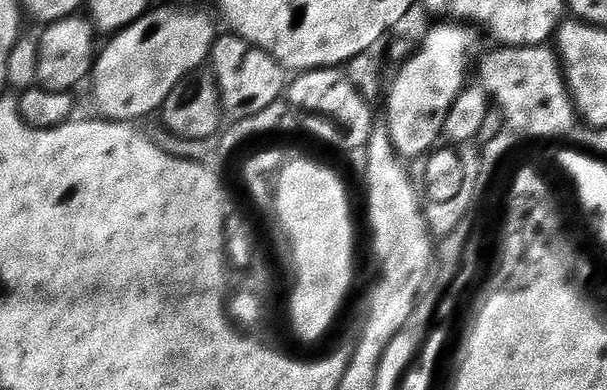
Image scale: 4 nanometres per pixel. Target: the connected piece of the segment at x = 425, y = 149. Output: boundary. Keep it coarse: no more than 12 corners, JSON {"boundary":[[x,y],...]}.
{"boundary":[[437,24],[388,83],[402,159],[438,145],[478,53],[476,29]]}

